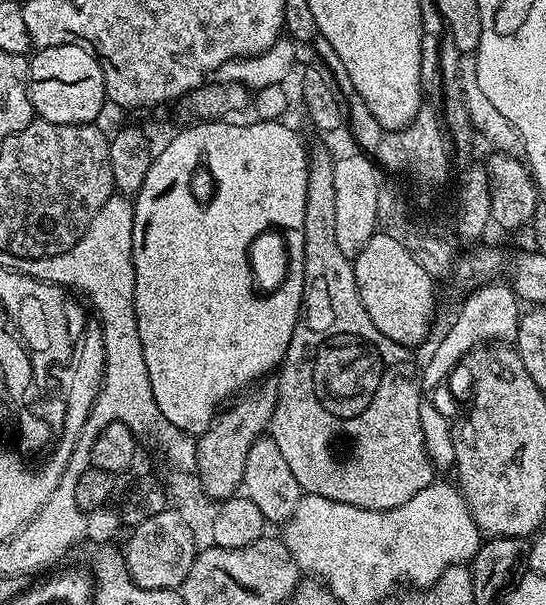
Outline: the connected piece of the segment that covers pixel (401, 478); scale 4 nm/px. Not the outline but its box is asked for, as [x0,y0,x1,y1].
[269,148,436,512]

